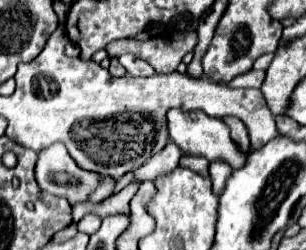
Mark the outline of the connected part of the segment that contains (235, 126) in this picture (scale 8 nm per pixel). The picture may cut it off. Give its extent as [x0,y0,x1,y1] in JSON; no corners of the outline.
[223,118,249,150]

